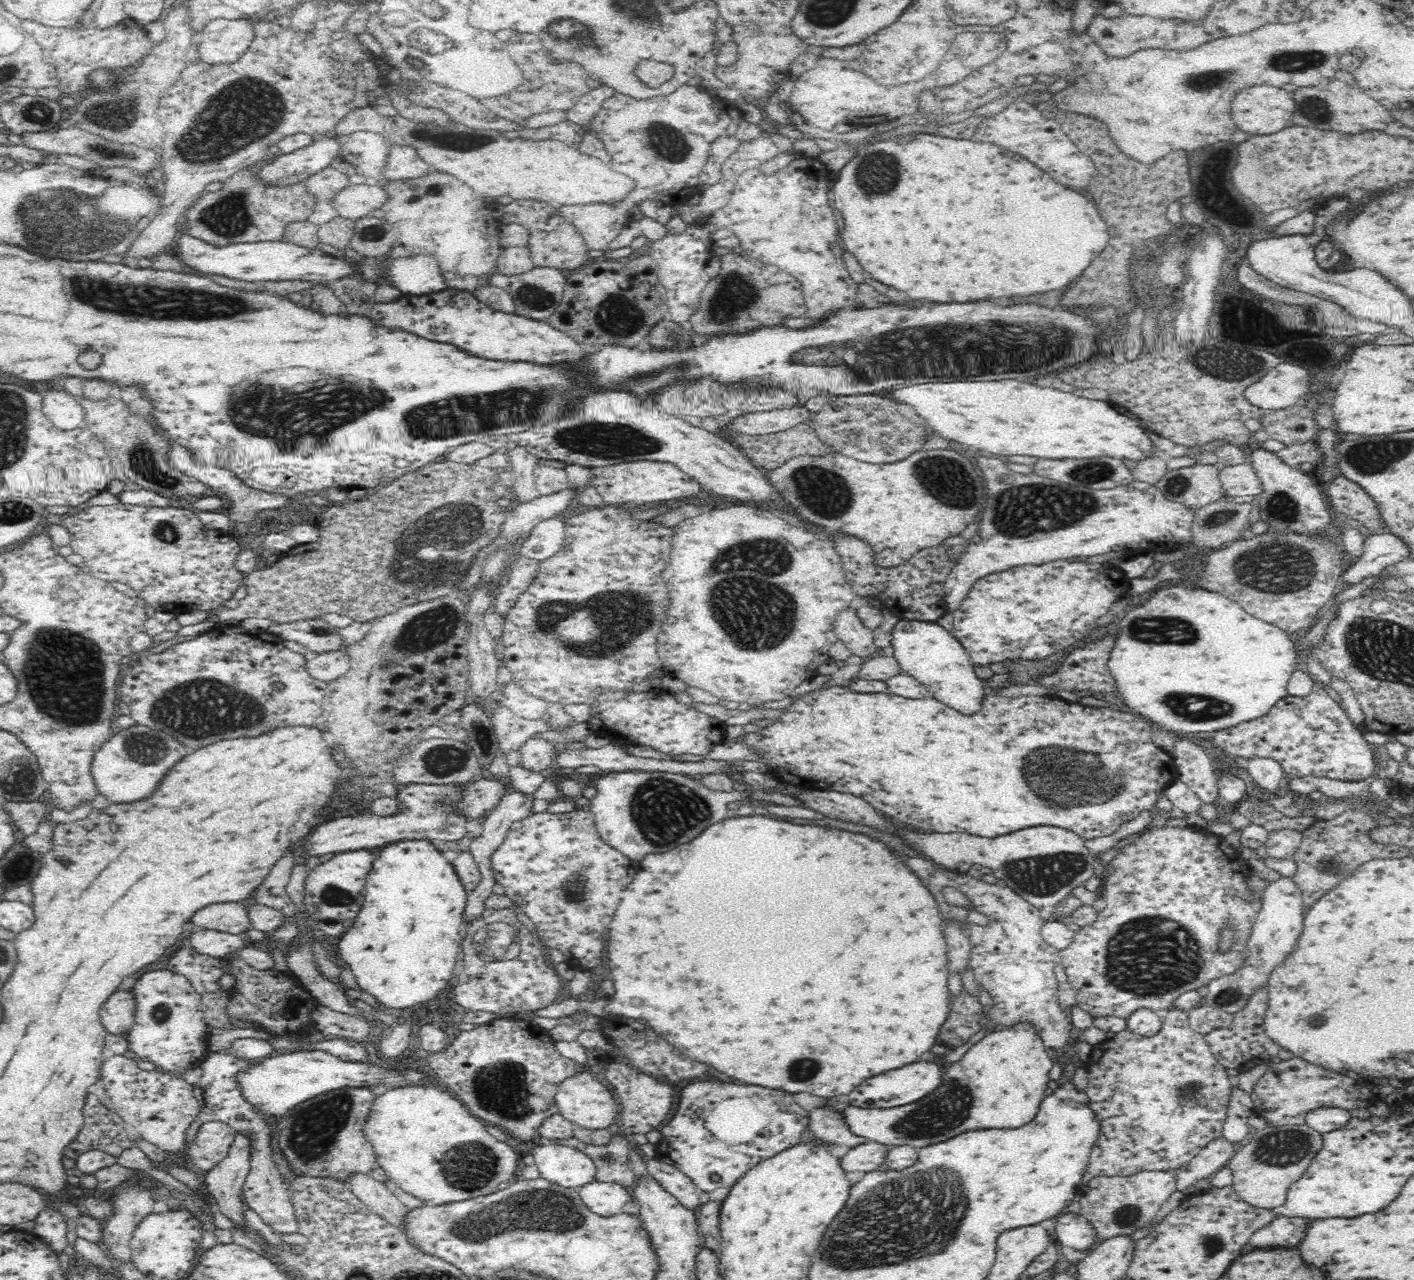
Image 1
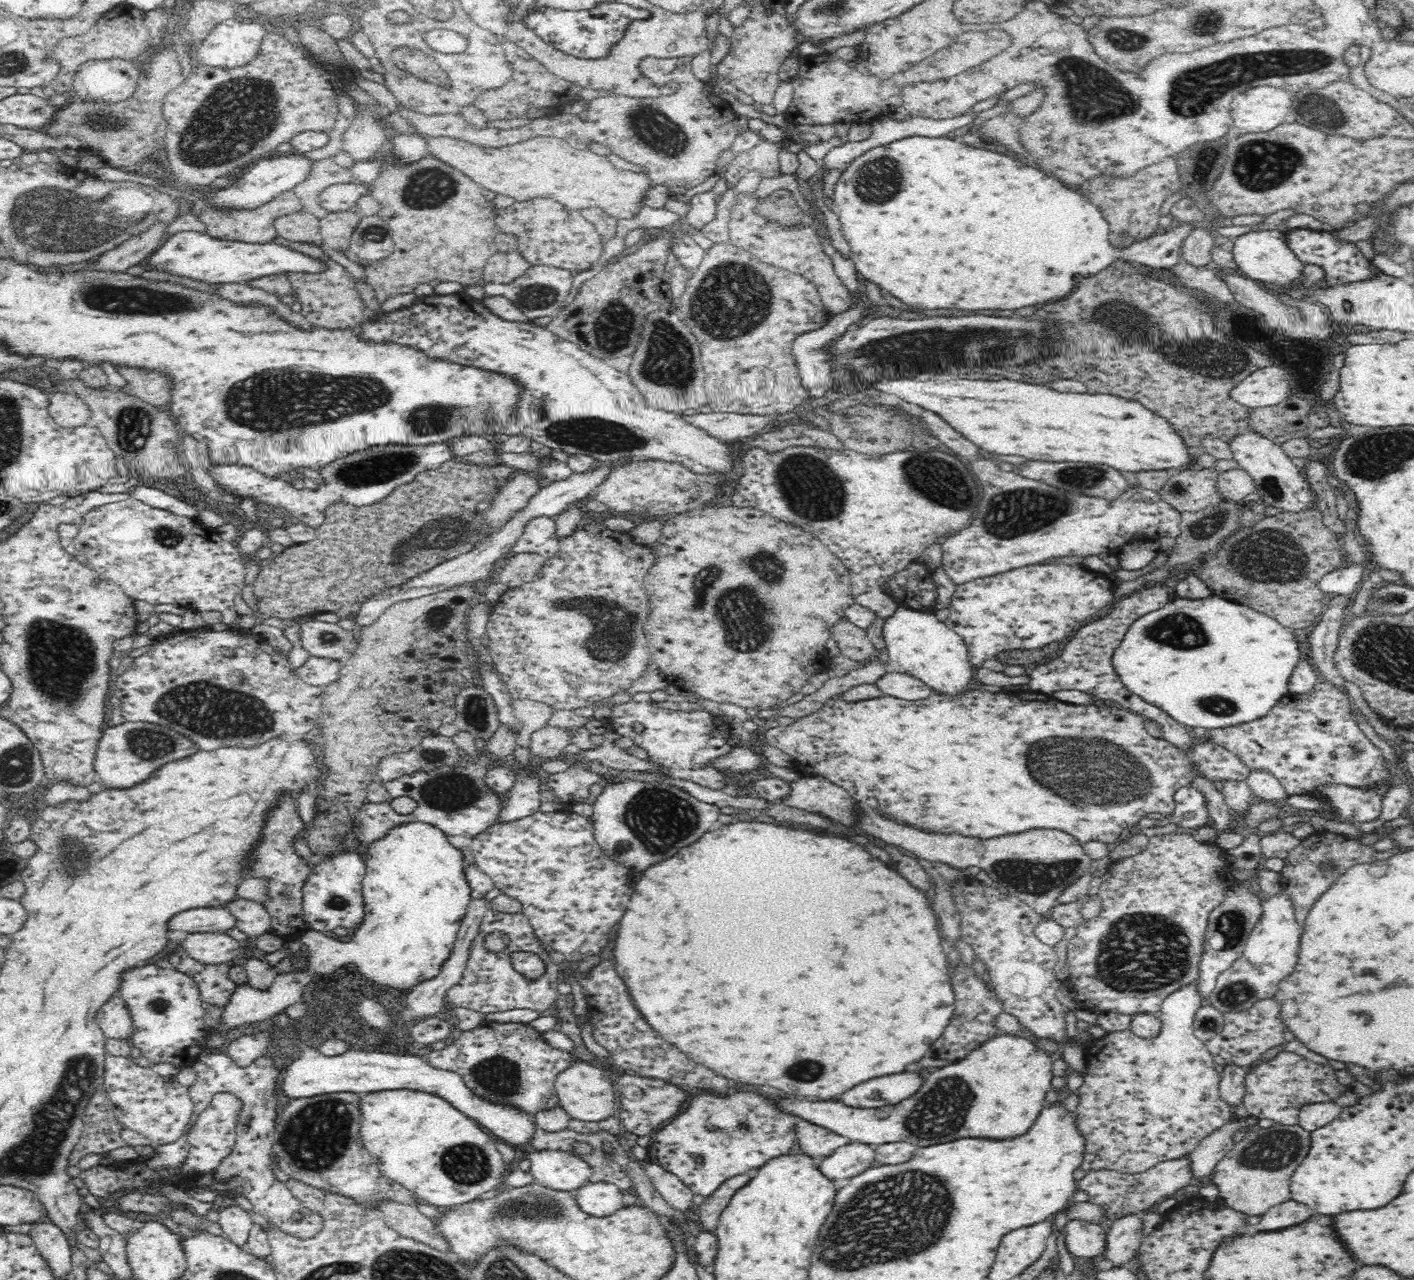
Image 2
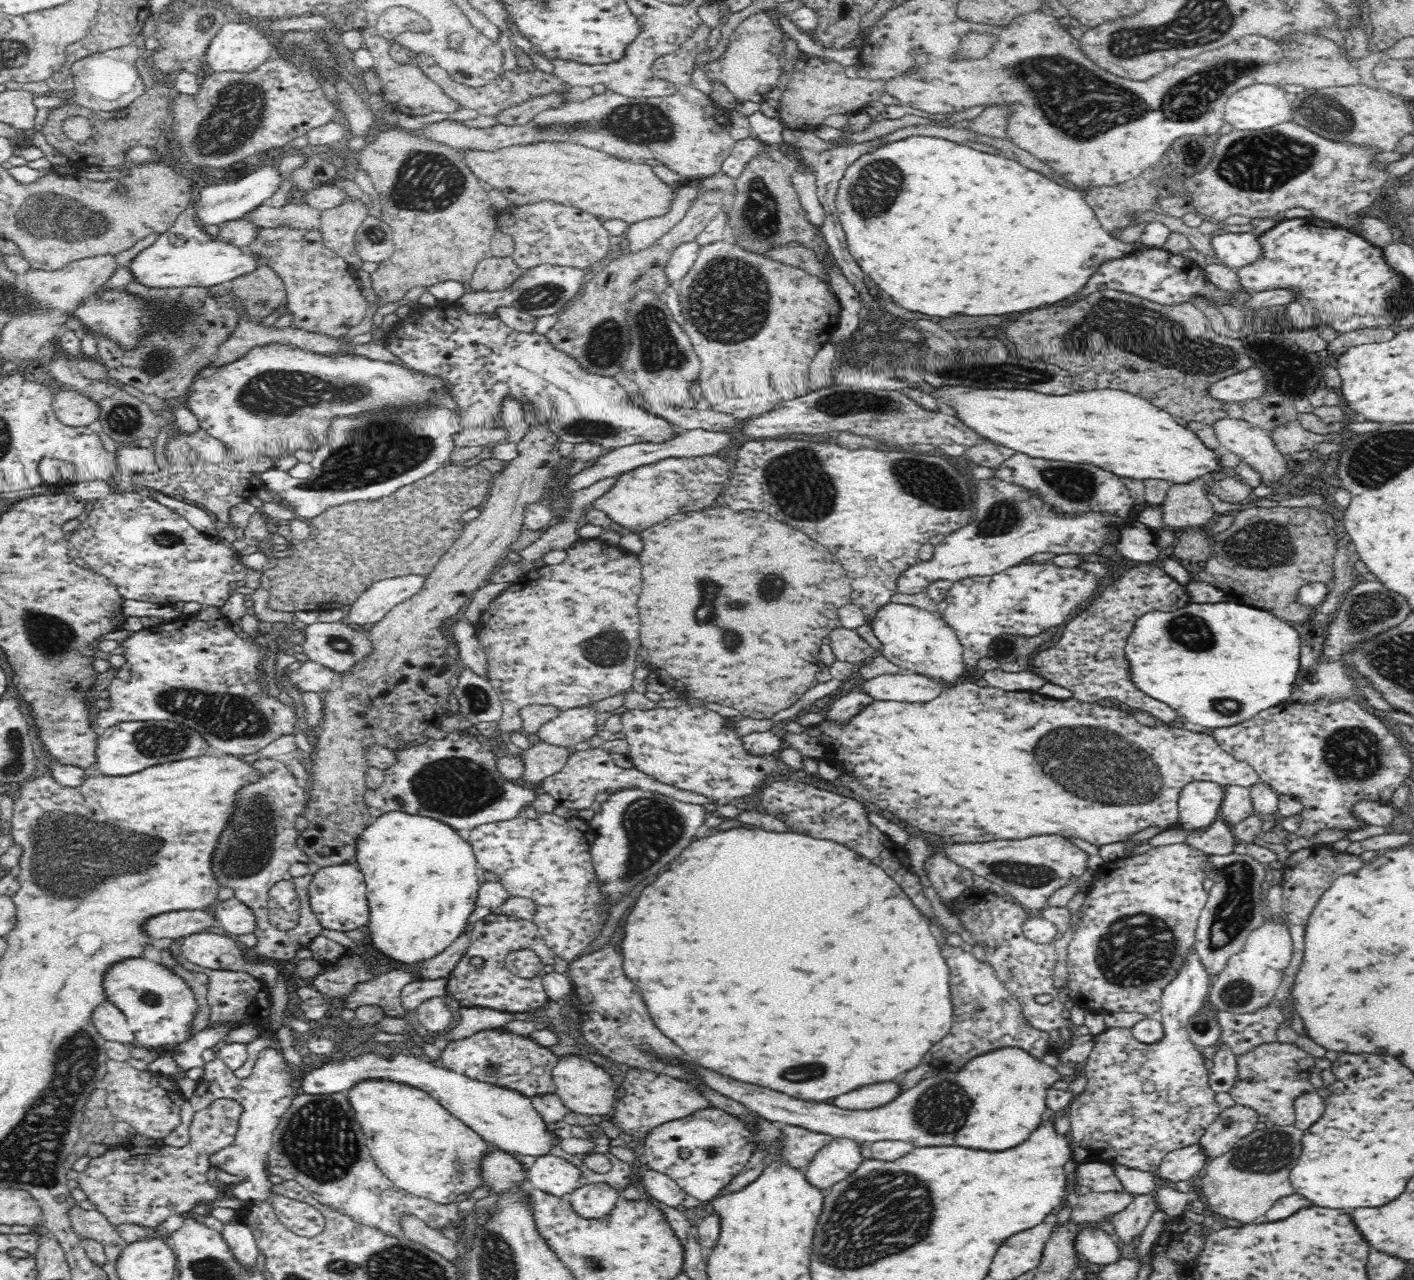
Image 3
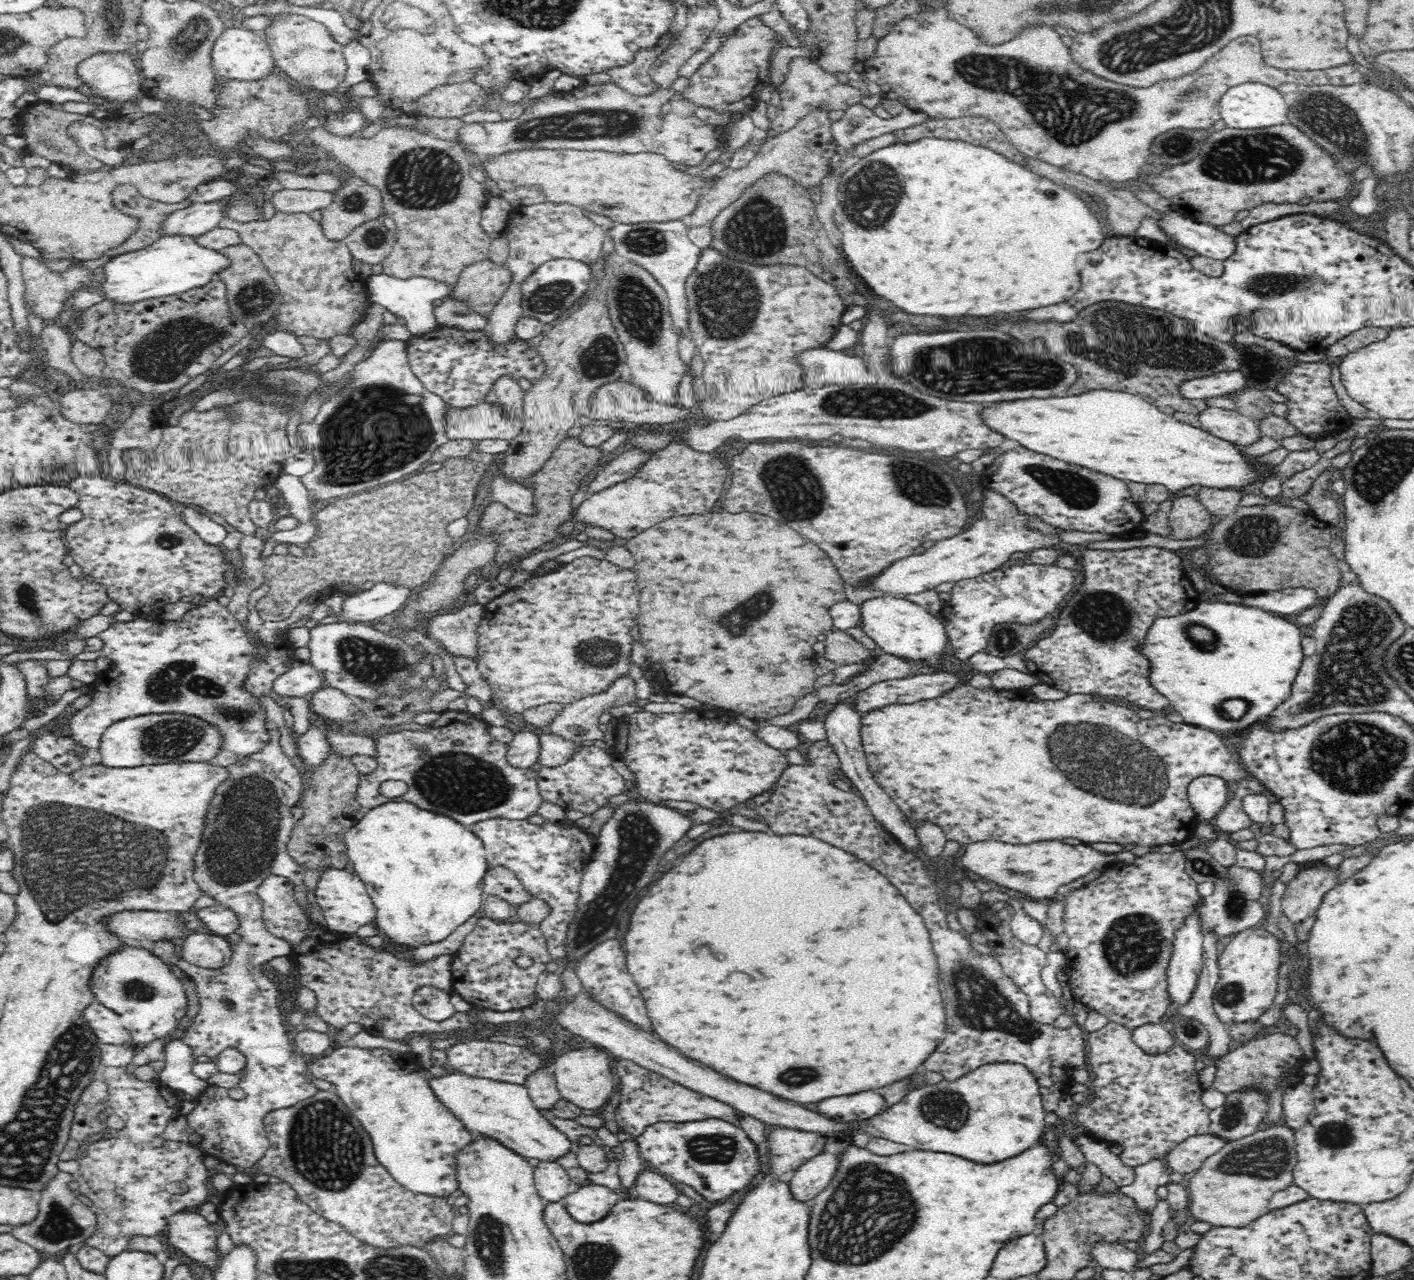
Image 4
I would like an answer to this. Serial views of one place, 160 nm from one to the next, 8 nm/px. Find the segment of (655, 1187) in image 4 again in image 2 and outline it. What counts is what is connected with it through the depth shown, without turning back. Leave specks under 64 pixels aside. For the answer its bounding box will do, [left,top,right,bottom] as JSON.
[645,1162,694,1212]

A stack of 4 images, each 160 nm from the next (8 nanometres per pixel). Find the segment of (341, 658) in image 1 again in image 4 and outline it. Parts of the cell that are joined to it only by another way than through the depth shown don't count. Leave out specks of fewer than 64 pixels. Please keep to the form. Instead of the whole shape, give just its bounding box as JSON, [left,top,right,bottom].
[273,663,324,696]

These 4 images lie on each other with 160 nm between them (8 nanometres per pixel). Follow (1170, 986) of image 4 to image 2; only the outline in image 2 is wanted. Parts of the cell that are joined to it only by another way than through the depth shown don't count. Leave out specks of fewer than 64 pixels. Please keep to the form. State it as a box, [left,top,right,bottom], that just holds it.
[1076,984,1221,1174]

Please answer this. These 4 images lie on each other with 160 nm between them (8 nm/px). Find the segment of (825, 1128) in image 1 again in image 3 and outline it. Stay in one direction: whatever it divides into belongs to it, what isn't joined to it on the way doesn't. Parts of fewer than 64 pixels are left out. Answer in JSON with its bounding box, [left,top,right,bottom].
[781,1124,836,1168]

